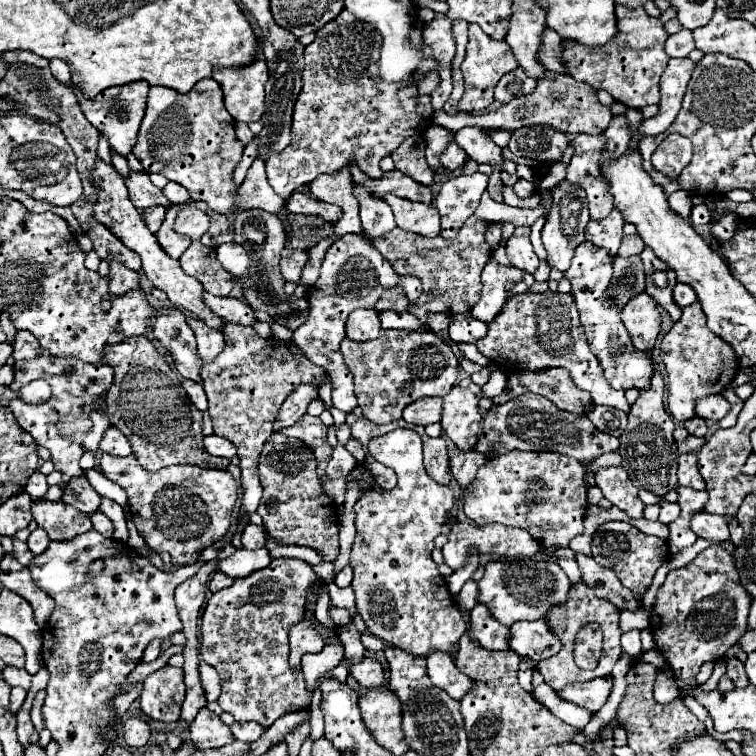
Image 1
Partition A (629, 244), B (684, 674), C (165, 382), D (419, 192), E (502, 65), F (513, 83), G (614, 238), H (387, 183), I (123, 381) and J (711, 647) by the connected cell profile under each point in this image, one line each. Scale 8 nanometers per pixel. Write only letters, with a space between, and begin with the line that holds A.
A
B J
C I
D H
E
F
G

